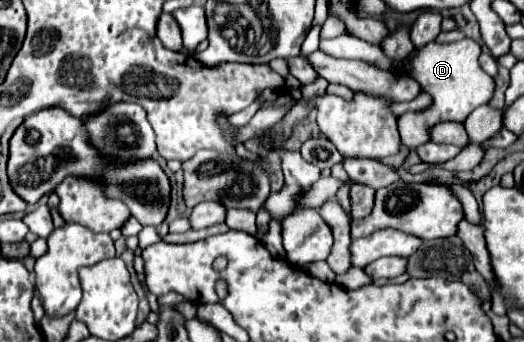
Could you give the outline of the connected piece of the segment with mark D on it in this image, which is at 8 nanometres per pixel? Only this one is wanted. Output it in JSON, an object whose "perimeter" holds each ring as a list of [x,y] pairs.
{"perimeter":[[[462,39],[456,43],[428,43],[426,47],[414,49],[408,59],[404,59],[404,69],[410,77],[414,77],[426,93],[432,95],[434,103],[430,109],[420,113],[404,113],[398,117],[398,131],[402,143],[408,149],[416,149],[430,141],[430,129],[442,121],[464,123],[466,117],[480,105],[486,105],[494,95],[494,79],[484,73],[478,65],[480,45],[474,39]]]}

